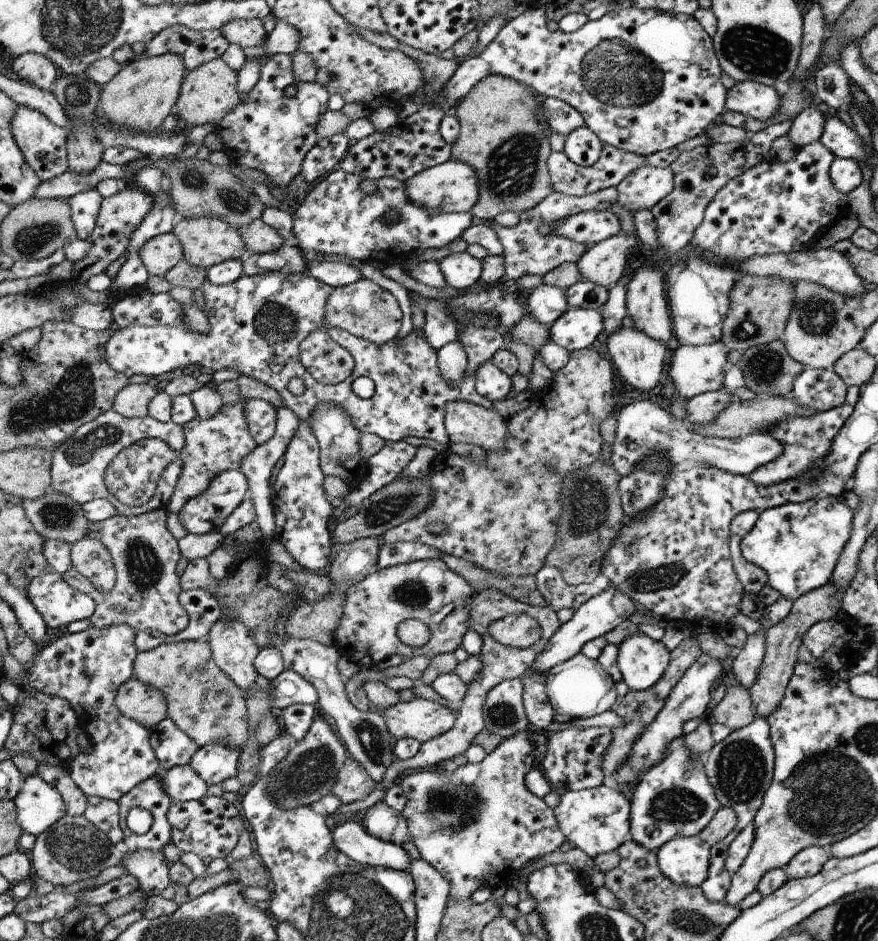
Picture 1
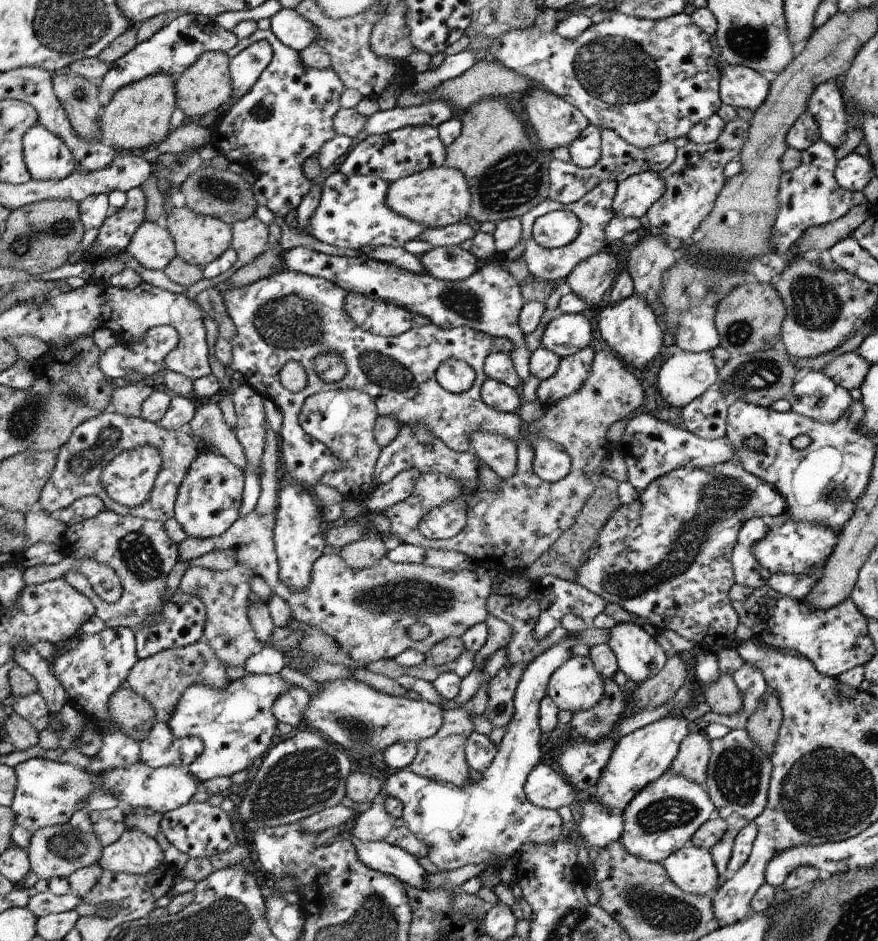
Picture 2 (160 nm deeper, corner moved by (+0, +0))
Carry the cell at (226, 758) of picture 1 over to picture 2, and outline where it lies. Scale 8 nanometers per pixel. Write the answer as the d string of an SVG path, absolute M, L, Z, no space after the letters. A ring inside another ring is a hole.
M246 674L242 678L229 682L228 687L212 688L210 685L194 683L188 686L176 703L174 714L165 723L171 728L176 738L196 737L203 741L203 754L189 766L189 772L198 780L210 780L216 776L229 776L244 770L260 758L272 744L276 717L271 712L274 702L280 694L285 693L292 685L280 678L279 675Z

